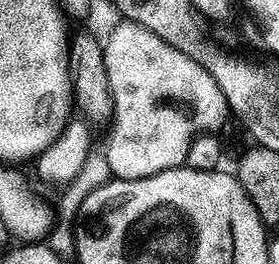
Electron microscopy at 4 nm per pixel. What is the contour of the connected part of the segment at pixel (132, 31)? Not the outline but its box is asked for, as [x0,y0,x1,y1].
[103,20,230,182]

